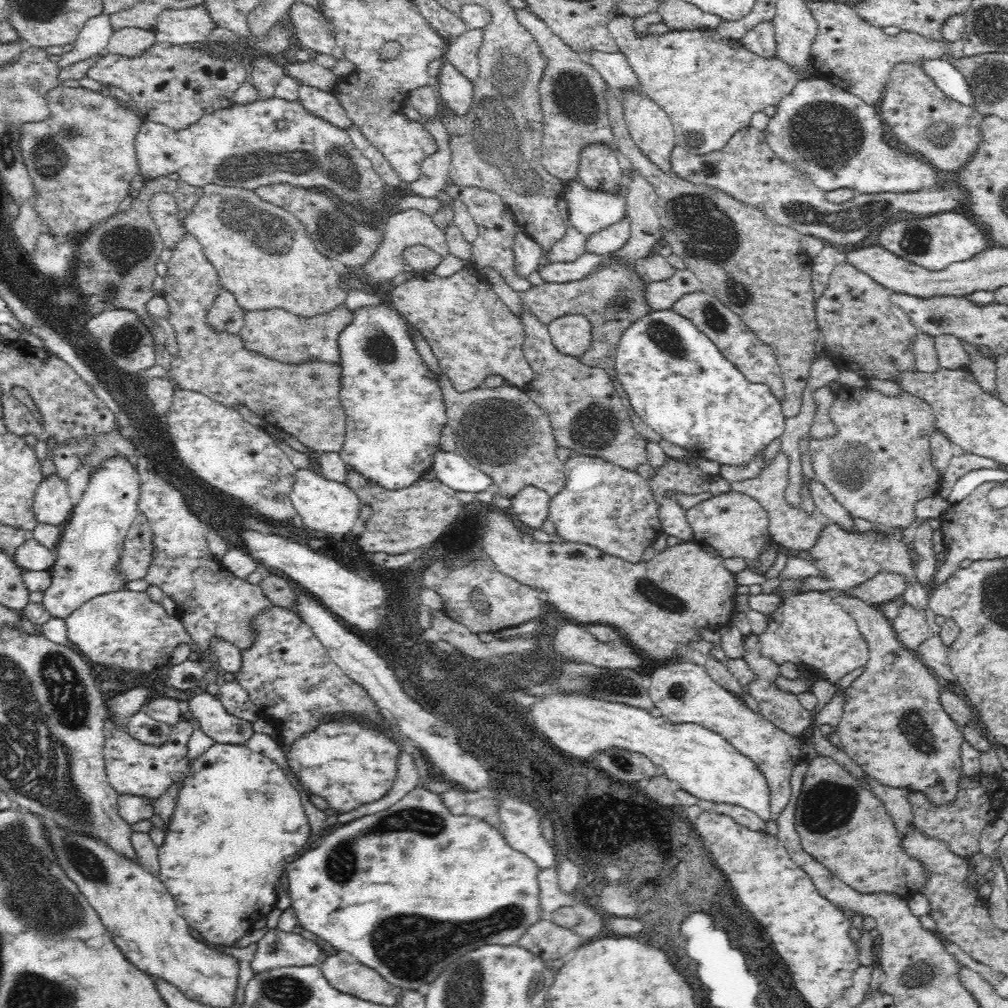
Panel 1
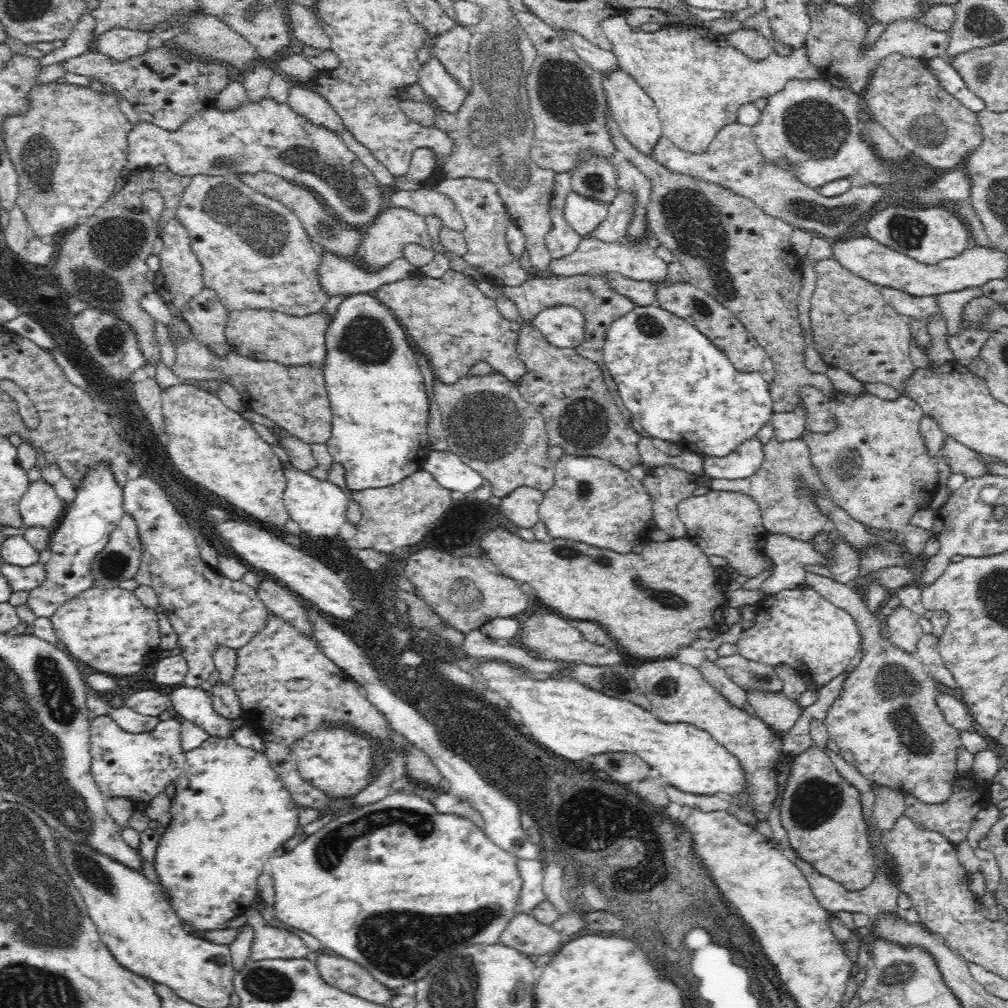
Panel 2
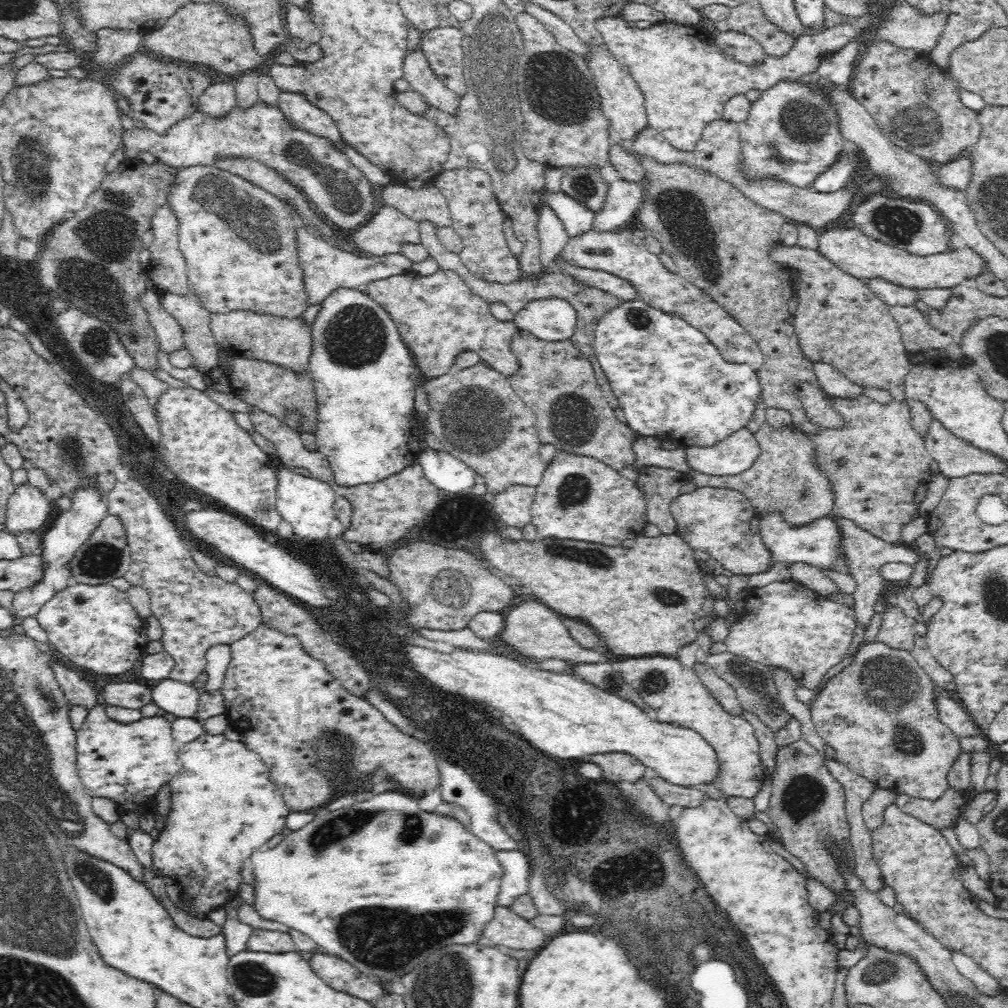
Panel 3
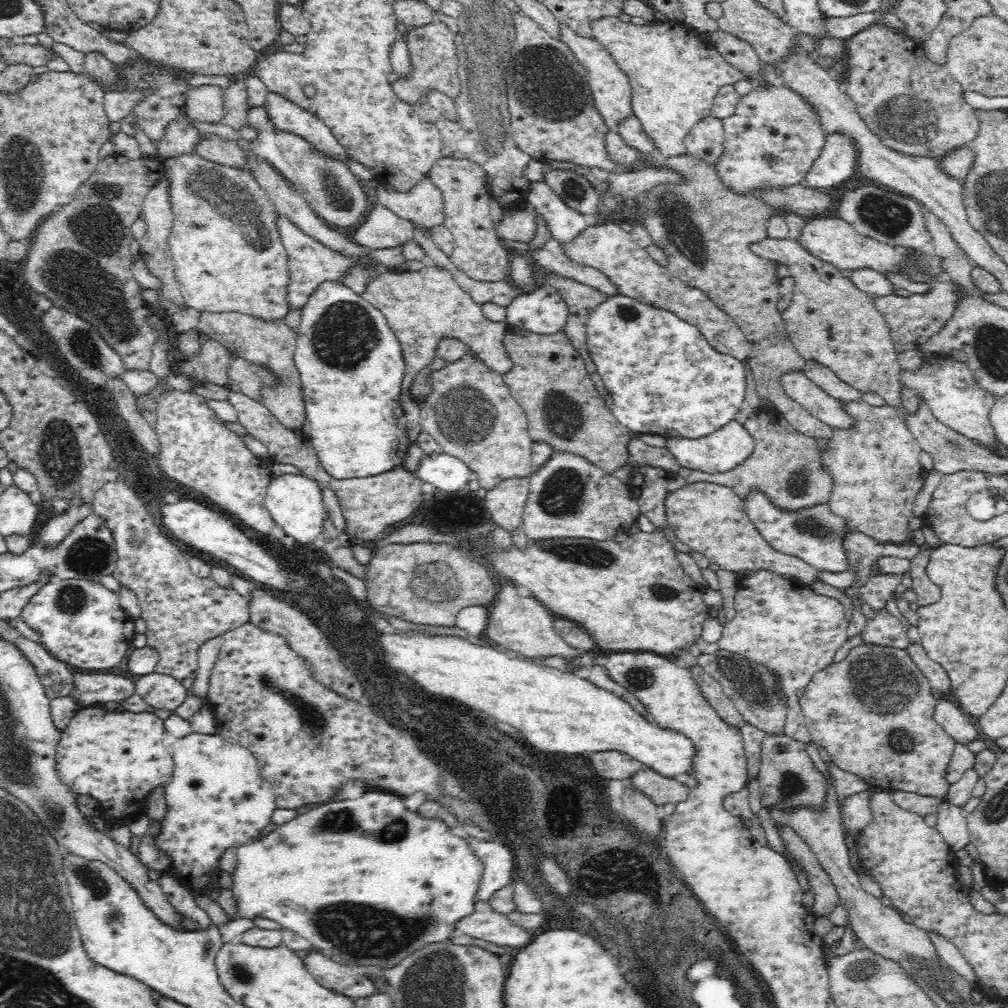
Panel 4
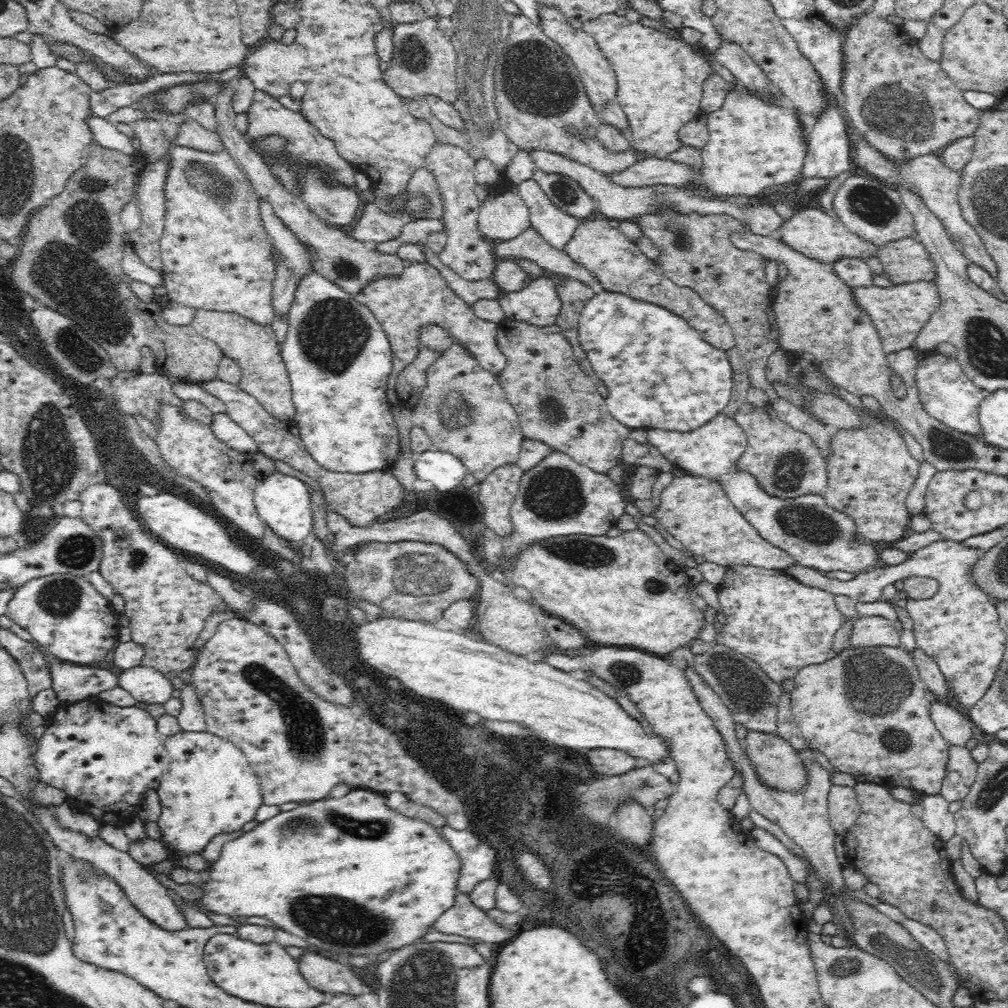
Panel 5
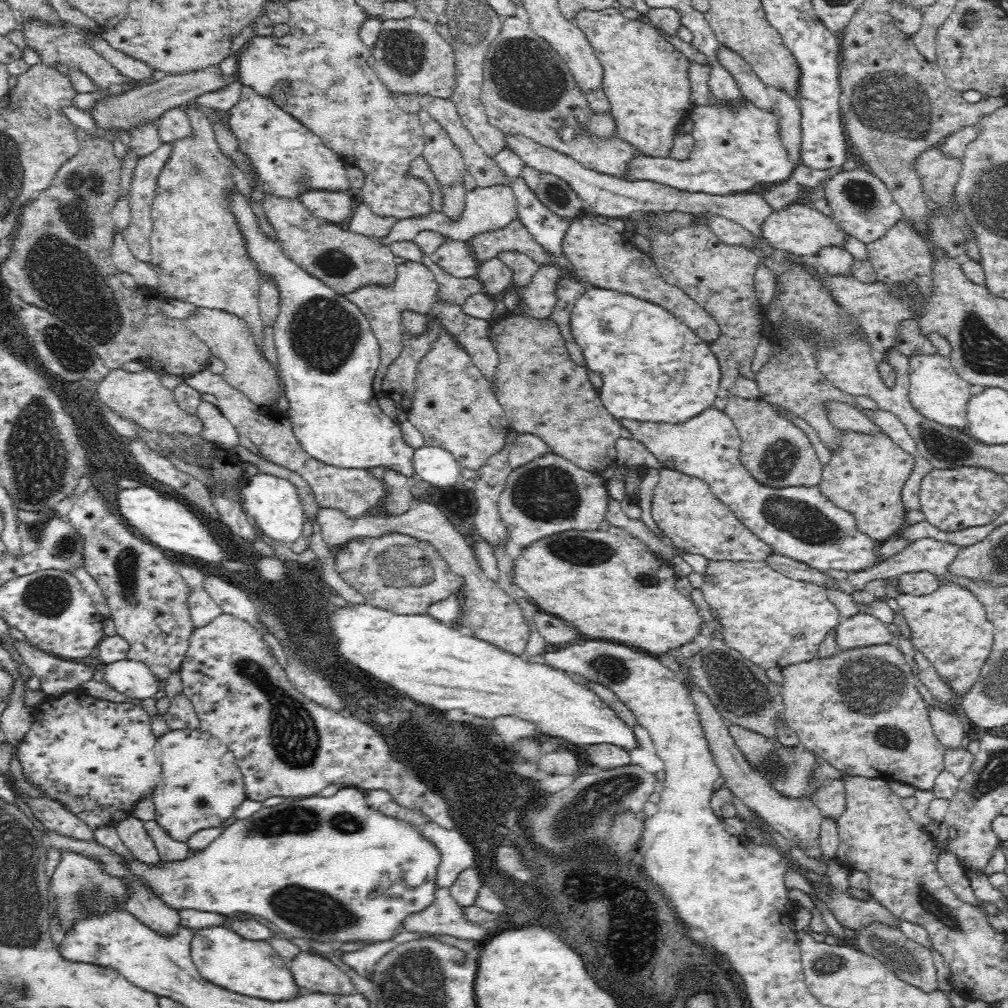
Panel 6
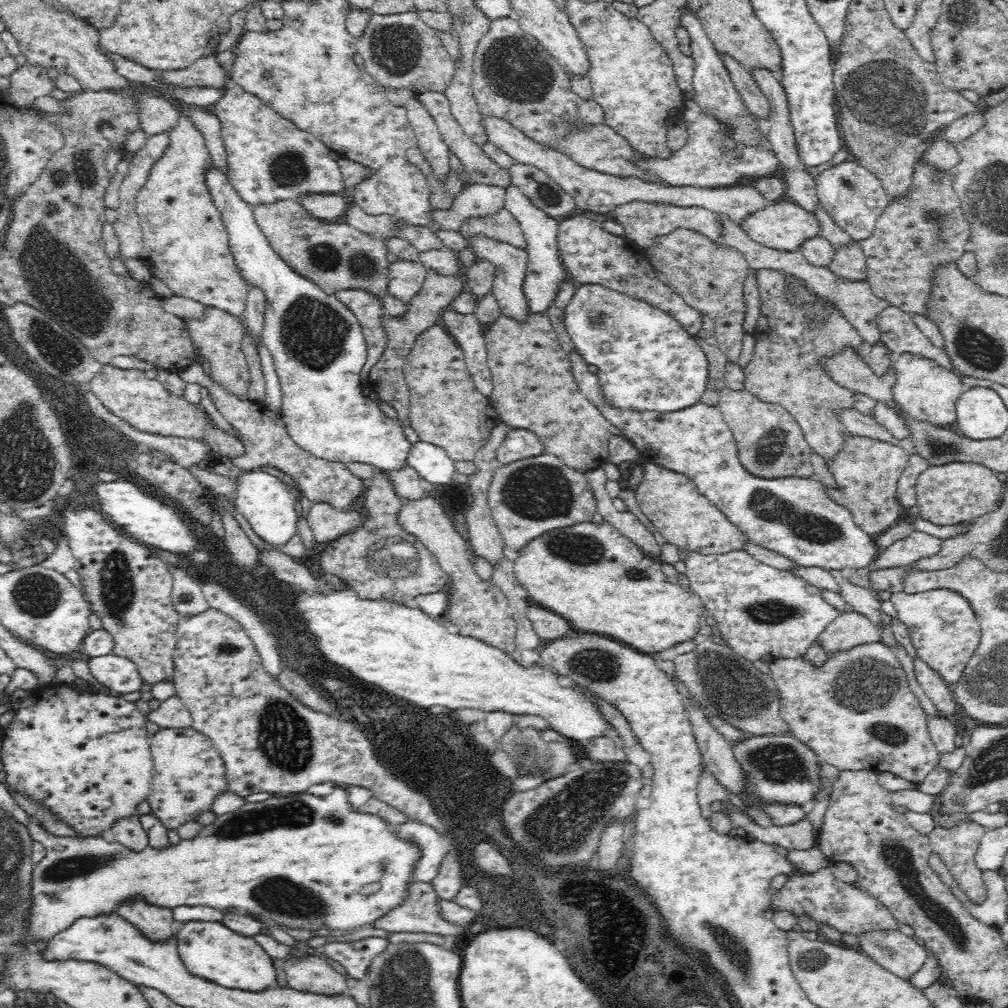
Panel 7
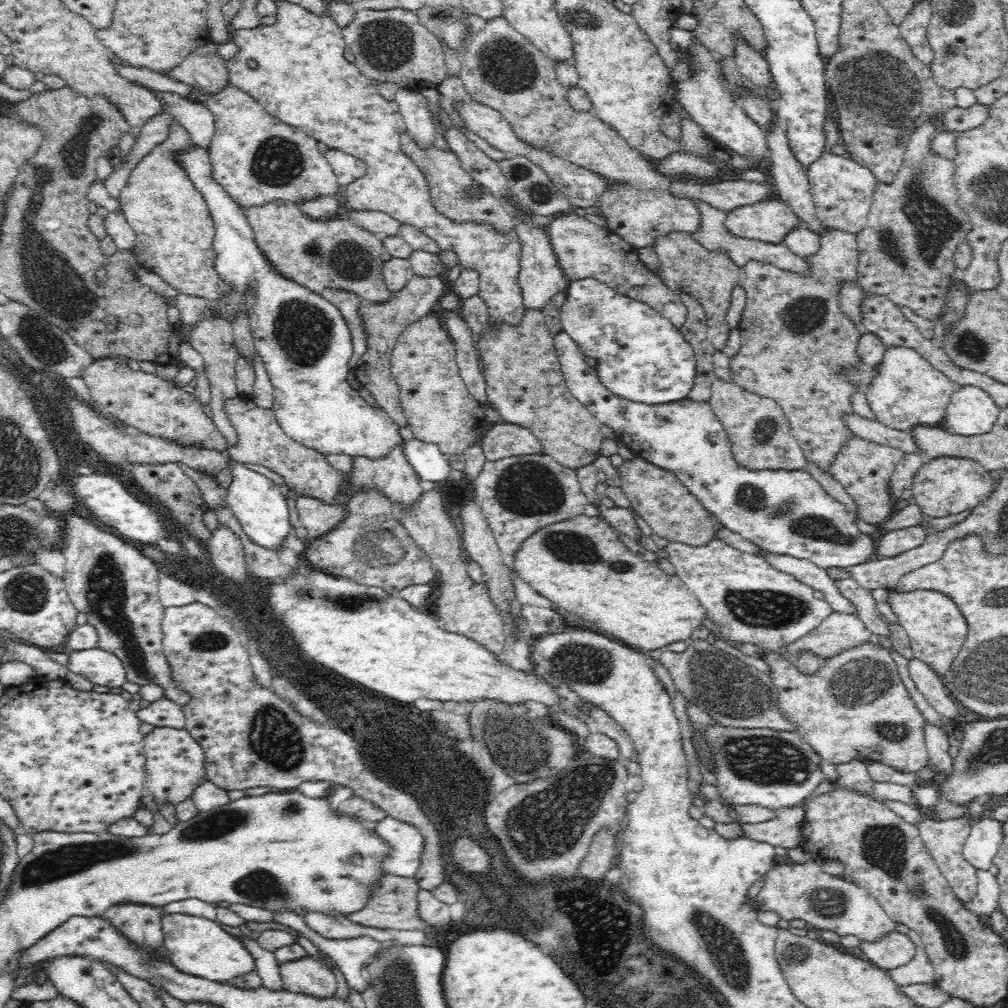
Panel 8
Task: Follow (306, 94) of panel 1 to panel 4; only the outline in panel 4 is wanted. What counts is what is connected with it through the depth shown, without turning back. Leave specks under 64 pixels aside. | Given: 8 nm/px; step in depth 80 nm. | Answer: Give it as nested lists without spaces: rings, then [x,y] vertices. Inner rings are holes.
[[[270,93],[262,107],[269,112],[270,121],[279,130],[305,138],[310,145],[317,146],[319,154],[328,154],[346,162],[346,149],[317,114],[307,112],[288,97],[276,93]]]

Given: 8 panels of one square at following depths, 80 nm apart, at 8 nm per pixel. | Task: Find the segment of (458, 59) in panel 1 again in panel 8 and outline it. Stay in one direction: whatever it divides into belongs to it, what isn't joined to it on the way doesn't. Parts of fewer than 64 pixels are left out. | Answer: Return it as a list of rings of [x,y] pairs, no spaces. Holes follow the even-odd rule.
[[[356,6],[351,19],[341,27],[345,46],[354,54],[353,65],[374,82],[395,82],[405,87],[438,86],[445,76],[445,48],[440,39],[419,23],[414,11],[402,7],[372,10]]]

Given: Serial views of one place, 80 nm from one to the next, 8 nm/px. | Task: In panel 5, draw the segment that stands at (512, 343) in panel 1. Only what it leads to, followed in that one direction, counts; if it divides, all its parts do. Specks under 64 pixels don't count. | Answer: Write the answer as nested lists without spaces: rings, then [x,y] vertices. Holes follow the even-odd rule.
[[[427,262],[413,263],[398,276],[377,277],[370,281],[355,297],[360,304],[370,308],[371,313],[375,315],[390,341],[394,374],[388,378],[386,393],[393,406],[401,408],[406,406],[405,402],[402,402],[398,396],[398,376],[404,372],[410,363],[415,361],[414,358],[417,359],[421,348],[424,347],[419,333],[419,330],[424,327],[438,326],[443,328],[456,342],[467,349],[480,366],[496,375],[506,366],[507,357],[497,346],[500,324],[478,318],[471,305],[464,302],[456,294],[456,291],[452,290],[442,273]]]

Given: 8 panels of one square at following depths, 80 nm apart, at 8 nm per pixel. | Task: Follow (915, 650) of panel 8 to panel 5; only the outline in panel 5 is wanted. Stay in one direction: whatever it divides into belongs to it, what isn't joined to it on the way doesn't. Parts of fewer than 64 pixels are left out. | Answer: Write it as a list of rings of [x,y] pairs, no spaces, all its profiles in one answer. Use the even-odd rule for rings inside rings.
[[[942,540],[908,554],[908,558],[899,565],[878,565],[873,571],[862,572],[847,582],[826,577],[818,569],[804,566],[792,567],[786,574],[806,586],[848,596],[861,603],[882,601],[882,592],[888,585],[899,585],[912,575],[937,580],[939,590],[932,598],[924,602],[908,600],[906,610],[914,620],[917,648],[940,667],[953,695],[952,701],[970,709],[978,704],[995,682],[996,672],[1006,656],[1007,636],[999,625],[999,612],[991,596],[983,591],[973,576],[975,564],[983,554],[984,550],[980,548]]]

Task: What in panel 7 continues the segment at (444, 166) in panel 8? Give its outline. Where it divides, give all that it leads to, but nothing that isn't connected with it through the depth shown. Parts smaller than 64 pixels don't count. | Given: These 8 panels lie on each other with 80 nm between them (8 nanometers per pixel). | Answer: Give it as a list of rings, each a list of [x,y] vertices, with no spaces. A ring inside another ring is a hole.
[[[416,146],[409,152],[408,160],[418,166],[426,176],[431,189],[431,204],[434,210],[449,210],[453,208],[453,203],[466,188],[472,184],[471,177],[458,166],[450,165],[444,176],[437,173],[436,169],[425,160],[423,152]],[[505,207],[498,208],[488,216],[470,216],[459,226],[461,226],[459,230],[463,233],[482,232],[526,250],[526,241],[520,225]]]

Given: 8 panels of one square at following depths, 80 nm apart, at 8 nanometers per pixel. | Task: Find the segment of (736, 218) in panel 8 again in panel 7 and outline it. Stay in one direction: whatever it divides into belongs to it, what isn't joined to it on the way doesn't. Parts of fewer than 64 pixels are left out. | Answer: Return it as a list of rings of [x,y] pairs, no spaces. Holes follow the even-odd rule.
[[[787,201],[770,203],[764,210],[756,210],[740,220],[737,228],[746,233],[748,239],[754,240],[768,248],[776,250],[797,251],[798,246],[814,236],[820,236],[821,227],[814,213],[806,213],[802,208]]]

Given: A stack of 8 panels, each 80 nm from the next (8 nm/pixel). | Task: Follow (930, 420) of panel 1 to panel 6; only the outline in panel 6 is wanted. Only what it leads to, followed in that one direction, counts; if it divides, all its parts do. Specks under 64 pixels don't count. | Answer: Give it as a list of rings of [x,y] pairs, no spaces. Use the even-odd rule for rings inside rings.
[[[842,431],[842,448],[832,454],[821,470],[819,482],[822,493],[836,506],[850,511],[858,529],[866,531],[876,542],[900,532],[906,524],[906,510],[901,488],[914,465],[914,457],[898,446],[886,432],[857,434]]]

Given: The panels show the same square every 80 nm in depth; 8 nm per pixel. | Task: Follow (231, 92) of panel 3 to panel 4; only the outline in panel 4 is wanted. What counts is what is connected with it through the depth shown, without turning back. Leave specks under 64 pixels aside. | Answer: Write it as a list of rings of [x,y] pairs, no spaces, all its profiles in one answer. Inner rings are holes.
[[[202,85],[187,92],[185,116],[201,122],[222,122],[226,110],[225,89],[218,85]]]

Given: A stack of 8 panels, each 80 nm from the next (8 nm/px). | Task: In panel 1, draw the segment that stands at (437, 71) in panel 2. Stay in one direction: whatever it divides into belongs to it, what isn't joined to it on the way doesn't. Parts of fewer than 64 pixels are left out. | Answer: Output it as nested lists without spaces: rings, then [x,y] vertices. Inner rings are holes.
[[[444,61],[442,71],[439,76],[439,83],[437,88],[440,91],[444,102],[456,112],[466,116],[468,114],[474,95],[475,83],[468,80],[456,67],[456,65],[450,64]]]

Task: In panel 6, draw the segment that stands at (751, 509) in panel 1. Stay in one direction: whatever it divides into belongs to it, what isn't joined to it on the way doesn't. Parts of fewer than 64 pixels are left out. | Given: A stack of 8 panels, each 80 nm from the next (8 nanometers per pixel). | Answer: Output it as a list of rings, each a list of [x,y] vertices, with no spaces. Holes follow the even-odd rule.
[[[658,467],[658,482],[650,498],[650,516],[670,544],[704,558],[763,561],[768,553],[777,553],[742,525],[722,502],[715,500],[702,480],[666,467]]]

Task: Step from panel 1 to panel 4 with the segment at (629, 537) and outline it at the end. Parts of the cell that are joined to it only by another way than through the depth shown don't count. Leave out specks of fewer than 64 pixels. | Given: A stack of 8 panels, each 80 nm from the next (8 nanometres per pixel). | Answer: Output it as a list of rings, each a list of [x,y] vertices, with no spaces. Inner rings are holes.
[[[556,451],[554,456],[529,478],[529,482],[529,495],[520,527],[526,531],[531,542],[542,538],[613,540],[618,533],[626,531],[637,523],[642,515],[641,504],[637,500],[633,484],[622,482],[613,473],[598,469],[594,464],[573,453]]]

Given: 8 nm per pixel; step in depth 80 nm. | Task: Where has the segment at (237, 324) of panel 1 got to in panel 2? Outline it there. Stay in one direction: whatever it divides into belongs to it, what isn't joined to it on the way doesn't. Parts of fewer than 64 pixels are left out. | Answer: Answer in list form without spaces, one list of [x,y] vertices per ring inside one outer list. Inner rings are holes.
[[[204,289],[191,300],[191,309],[186,311],[186,323],[190,323],[193,334],[220,356],[230,353],[231,345],[226,338],[230,314],[217,292]]]

